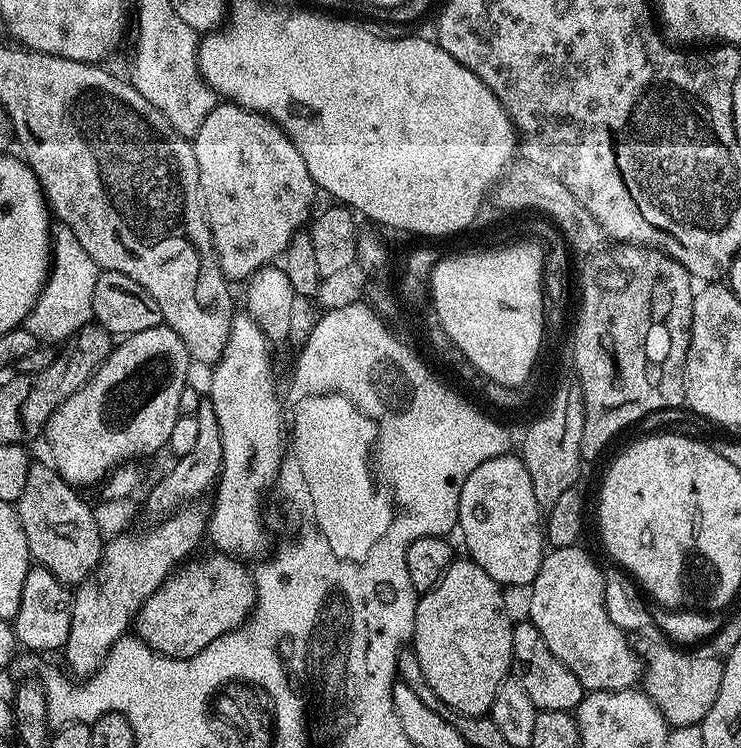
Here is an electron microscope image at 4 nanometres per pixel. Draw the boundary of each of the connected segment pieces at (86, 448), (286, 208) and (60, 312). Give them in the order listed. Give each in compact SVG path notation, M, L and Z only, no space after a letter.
M163 322L156 328L123 337L113 347L103 366L74 394L70 394L70 398L66 398L66 402L62 402L48 420L46 437L52 451L50 463L56 473L73 486L88 484L91 480L100 482L121 464L135 461L135 456L152 456L159 448L167 449L174 422L178 422L180 417L178 402L190 380L188 364L190 357L182 338Z
M220 102L211 108L206 114L205 121L202 122L201 128L196 136L191 139L192 149L194 150L194 159L198 162L198 182L200 183L200 195L204 202L204 217L208 220L210 226L210 234L214 242L214 250L216 251L216 261L220 264L221 271L229 281L241 280L247 281L255 272L261 268L271 265L275 258L283 257L286 246L290 246L290 242L294 238L296 232L301 231L309 223L310 217L313 215L314 207L312 203L318 197L318 189L315 182L310 178L310 172L306 170L306 162L304 156L298 154L298 150L292 142L288 140L283 130L277 126L273 120L268 117L246 110L242 106L231 102Z
M60 226L57 229L57 232L56 229L54 232L48 280L40 291L38 302L22 325L26 330L30 330L30 334L34 334L37 342L48 346L71 340L80 329L93 323L94 285L98 283L102 271L94 262L94 258L90 258L90 254L82 250L78 238L74 238L68 228Z

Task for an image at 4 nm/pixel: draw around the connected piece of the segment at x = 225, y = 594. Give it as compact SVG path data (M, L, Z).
M211 555L205 560L193 559L183 570L173 572L161 588L150 594L140 607L134 621L134 632L142 643L152 647L153 652L175 660L194 658L194 654L206 650L206 646L213 644L214 638L230 634L235 628L242 627L244 621L251 617L256 606L256 583L252 580L250 568L244 565L247 563L234 556Z

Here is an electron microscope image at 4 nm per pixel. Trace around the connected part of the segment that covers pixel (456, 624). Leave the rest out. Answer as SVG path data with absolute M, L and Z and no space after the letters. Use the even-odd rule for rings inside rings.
M453 559L440 581L417 599L410 648L418 658L418 666L422 666L422 674L430 690L438 694L445 708L454 710L459 716L486 716L492 711L498 686L509 679L512 670L513 621L508 620L503 612L505 593L501 585L496 584L494 578L490 578L490 574L486 574L486 570L472 559L463 559Z

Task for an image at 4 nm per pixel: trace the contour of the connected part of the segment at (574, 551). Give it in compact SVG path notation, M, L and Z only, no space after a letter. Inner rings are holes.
M583 547L552 548L545 551L544 560L538 566L538 574L532 579L528 596L527 619L542 634L546 646L582 682L588 692L617 692L623 688L636 688L642 676L642 660L632 653L629 637L610 620L603 597L604 572L586 553Z

